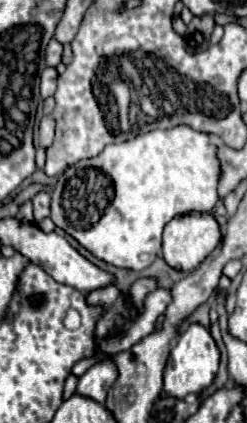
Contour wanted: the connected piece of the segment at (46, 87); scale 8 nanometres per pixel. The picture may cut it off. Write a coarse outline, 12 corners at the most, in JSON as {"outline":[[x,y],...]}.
{"outline":[[45,68],[41,74],[41,98],[55,94],[57,70]]}

